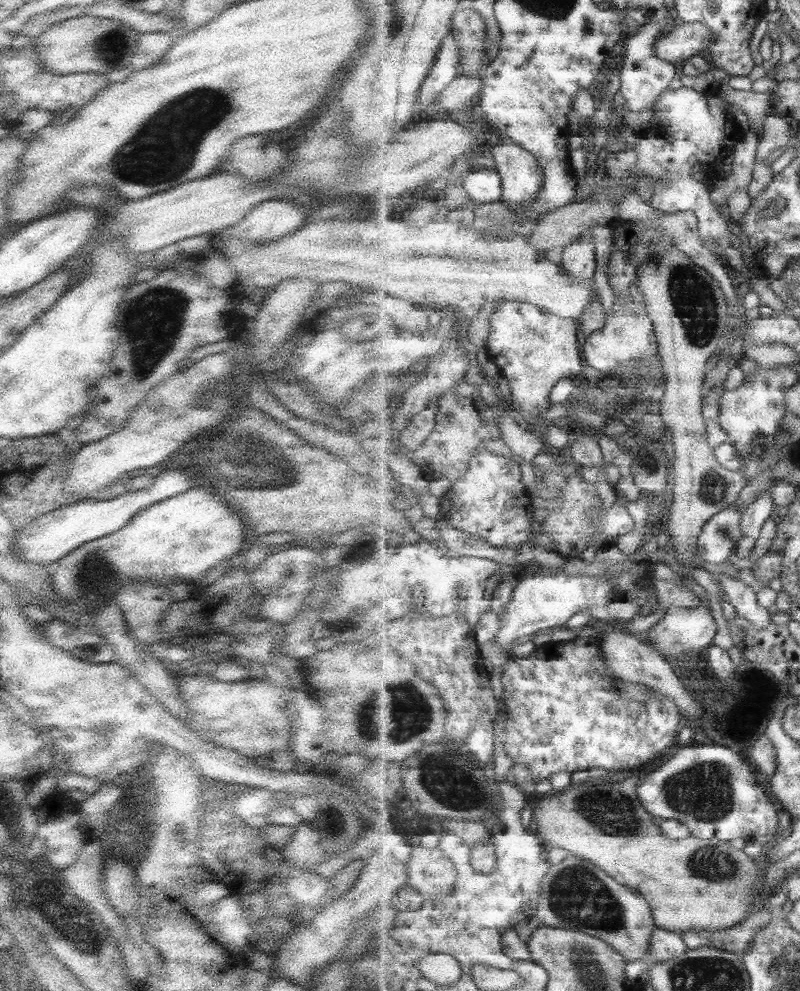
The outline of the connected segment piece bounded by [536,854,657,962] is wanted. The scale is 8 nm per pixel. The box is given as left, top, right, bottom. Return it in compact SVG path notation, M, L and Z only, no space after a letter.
M570 854L547 871L536 916L541 925L574 929L599 937L628 962L633 962L645 959L651 951L651 938L657 928L651 912L649 902L637 892L621 886L602 868Z

